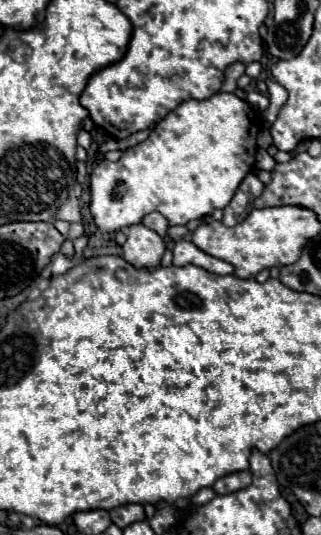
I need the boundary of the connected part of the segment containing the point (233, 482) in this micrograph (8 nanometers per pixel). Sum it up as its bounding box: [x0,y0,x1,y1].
[214,470,250,494]

